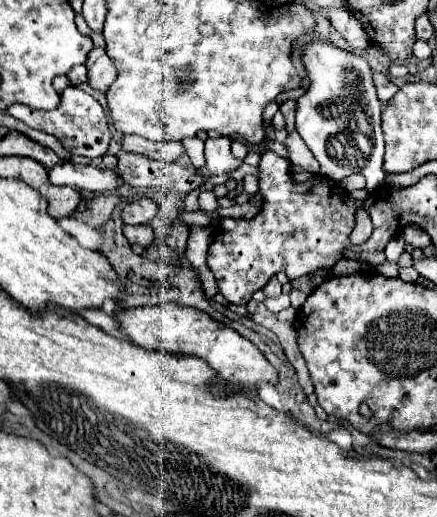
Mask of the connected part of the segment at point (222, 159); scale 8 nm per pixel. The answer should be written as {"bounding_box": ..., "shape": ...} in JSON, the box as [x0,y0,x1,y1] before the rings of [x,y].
{"bounding_box":[205,136,243,174],"shape":[[[223,136],[205,140],[205,158],[207,170],[213,174],[229,174],[243,164],[231,154],[231,140]]]}

